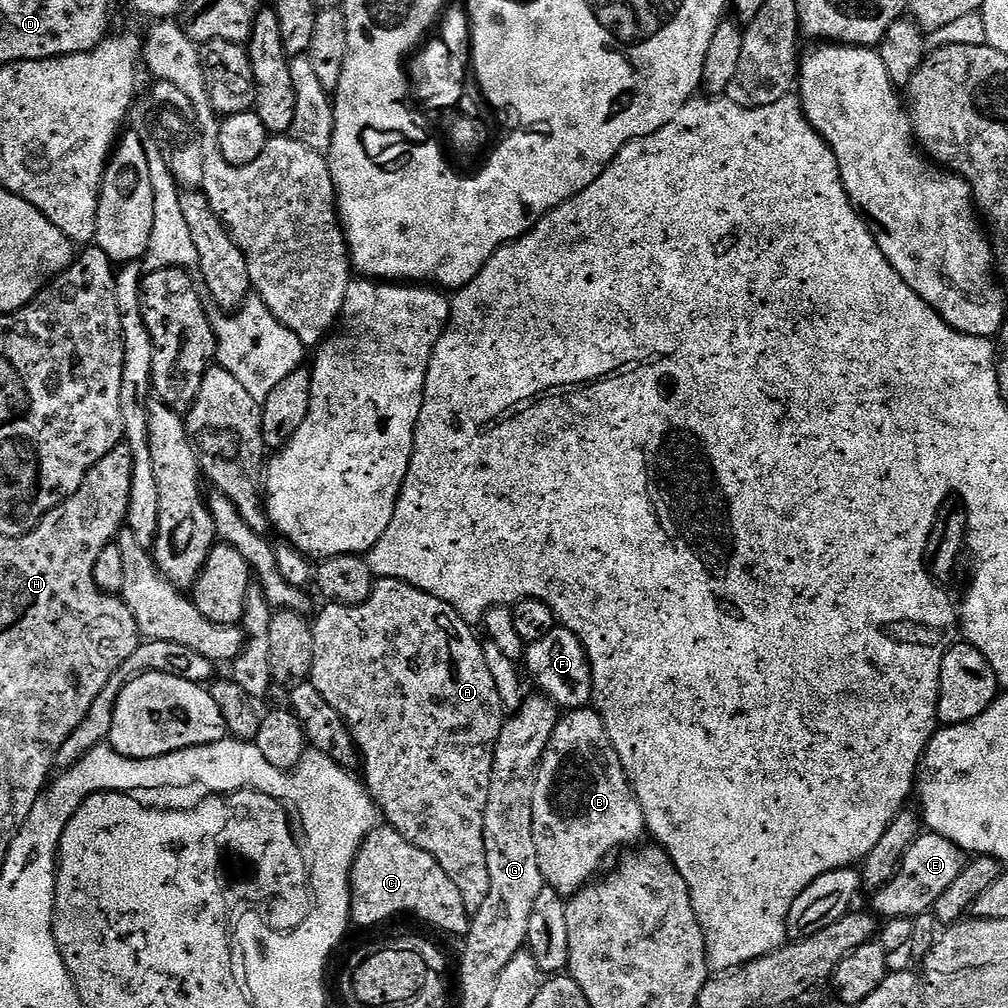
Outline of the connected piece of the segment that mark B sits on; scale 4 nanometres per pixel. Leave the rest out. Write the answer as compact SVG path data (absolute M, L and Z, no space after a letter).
M591 707L569 711L561 715L560 721L556 723L536 773L532 829L534 846L538 850L538 866L544 875L545 885L565 898L574 895L585 884L595 881L601 871L599 868L611 852L619 853L629 846L639 845L643 841L640 839L646 836L642 806L628 785L618 754L612 749L604 729L604 719Z

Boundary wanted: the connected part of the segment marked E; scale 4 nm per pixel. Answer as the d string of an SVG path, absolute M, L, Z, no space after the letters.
M925 831L906 850L894 878L875 889L871 911L885 921L915 918L924 912L931 912L938 897L958 879L958 874L962 874L965 863L966 853L958 845L936 832Z

